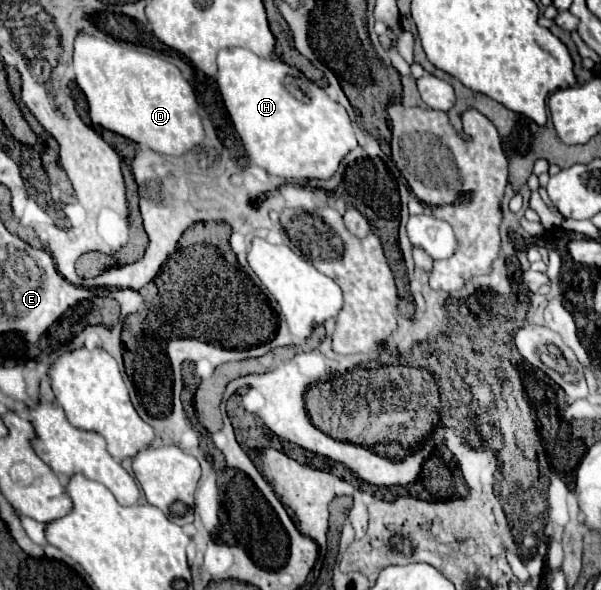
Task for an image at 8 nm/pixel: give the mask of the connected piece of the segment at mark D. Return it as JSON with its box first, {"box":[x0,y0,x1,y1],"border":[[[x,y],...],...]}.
{"box":[67,34,205,156],"border":[[[79,34],[67,76],[75,83],[77,80],[77,86],[83,90],[93,124],[121,134],[131,142],[145,144],[157,154],[183,156],[205,138],[195,92],[171,62]]]}

